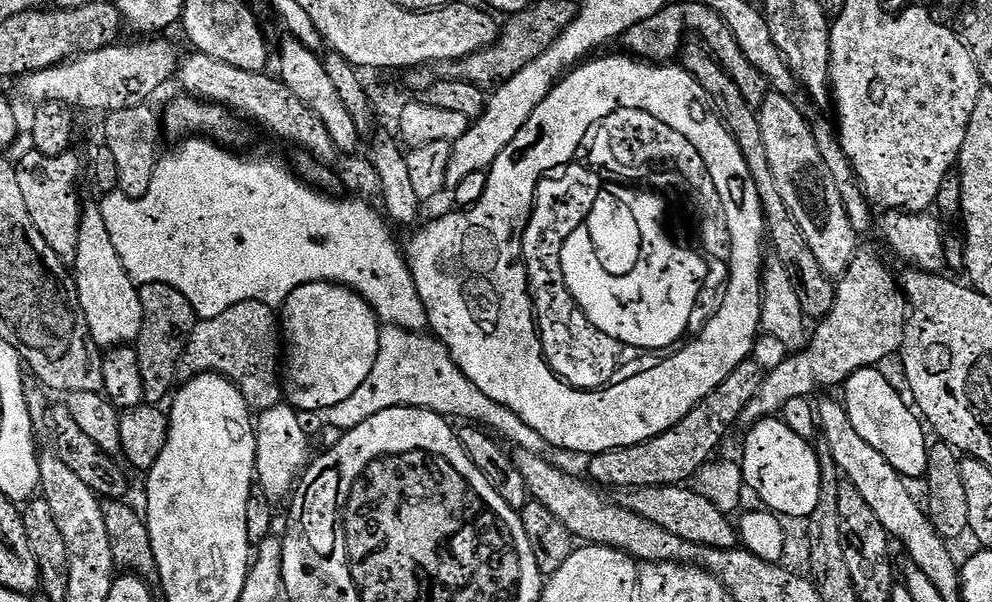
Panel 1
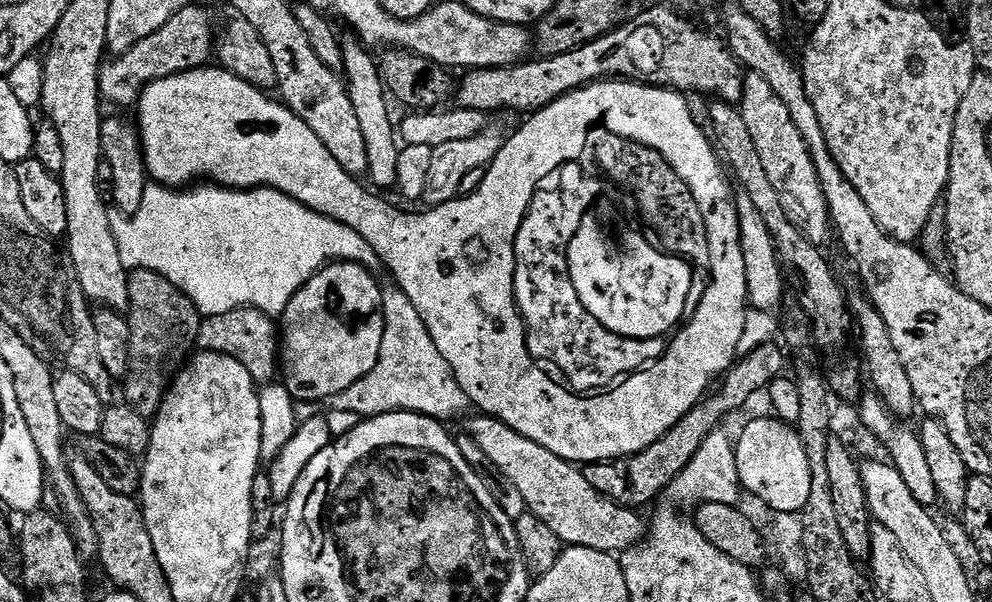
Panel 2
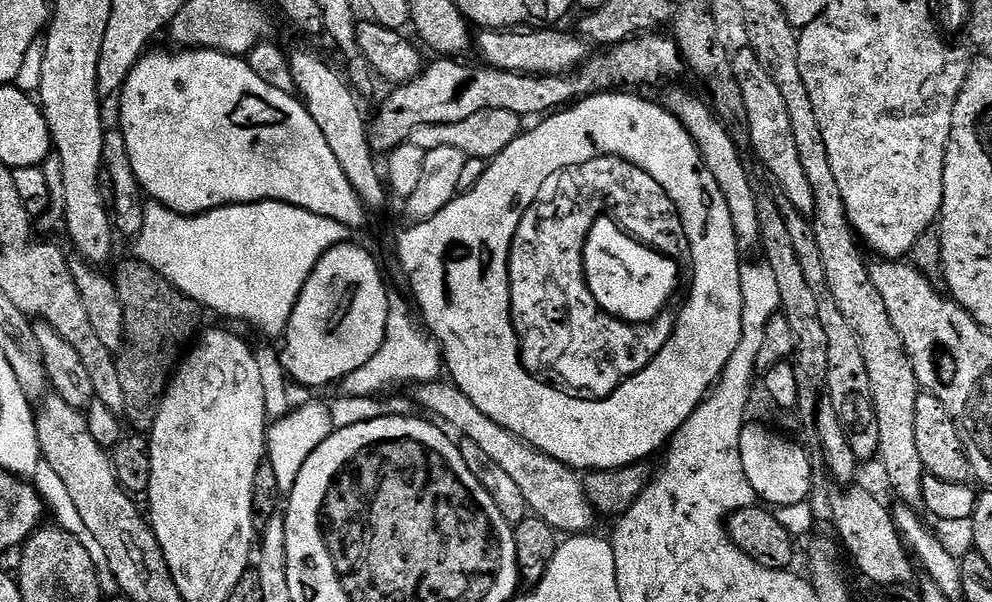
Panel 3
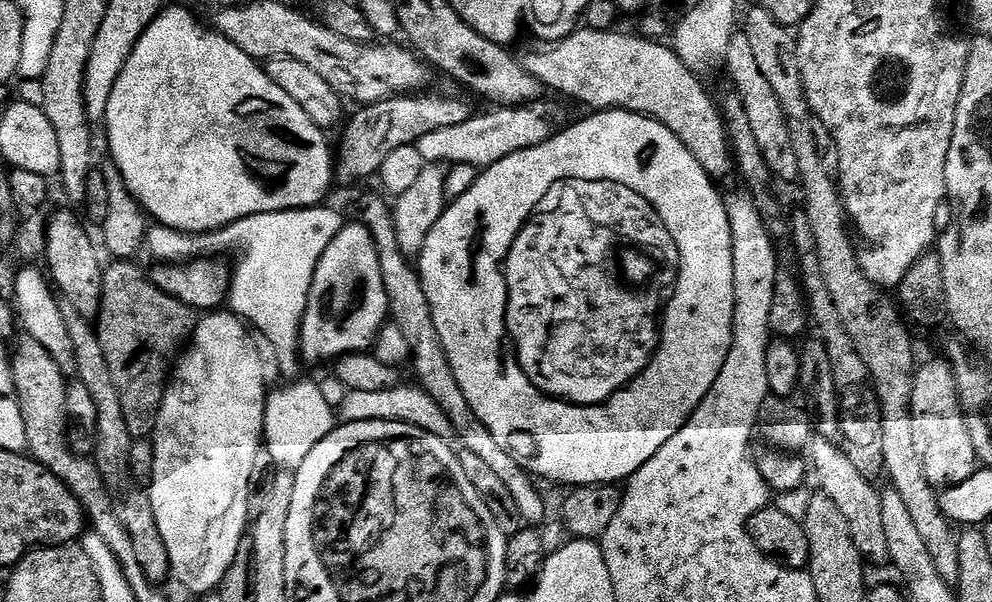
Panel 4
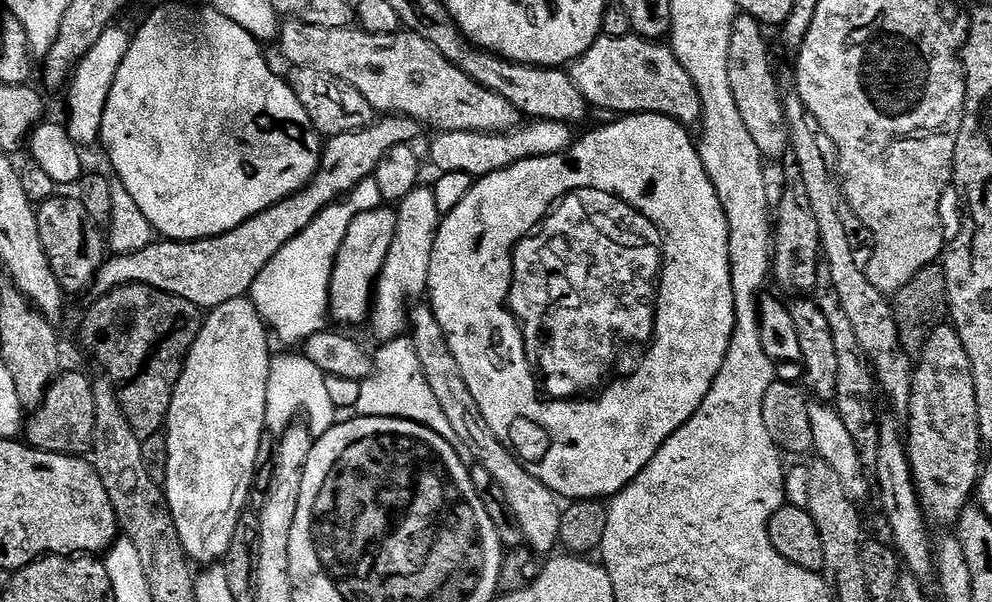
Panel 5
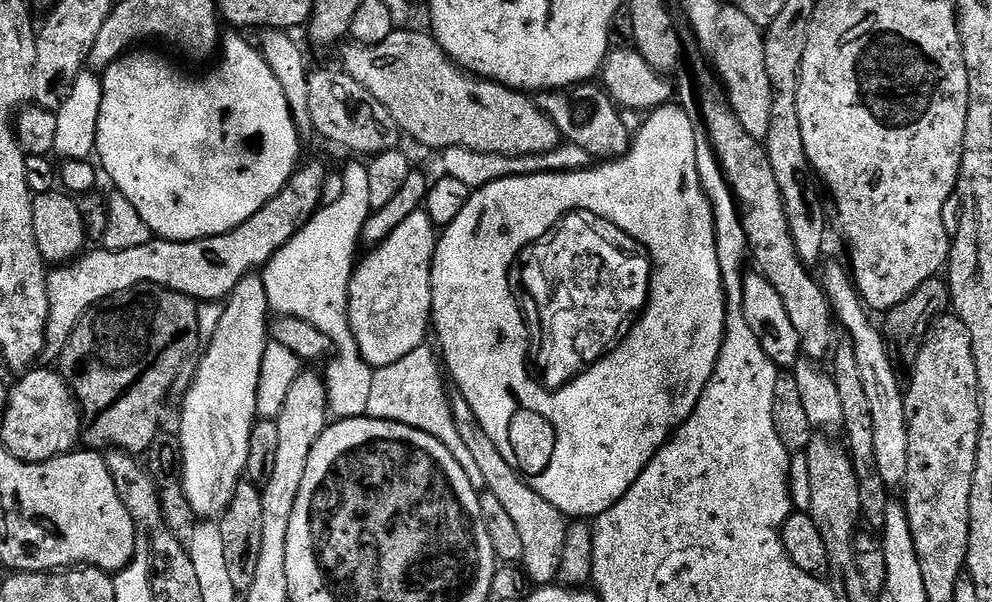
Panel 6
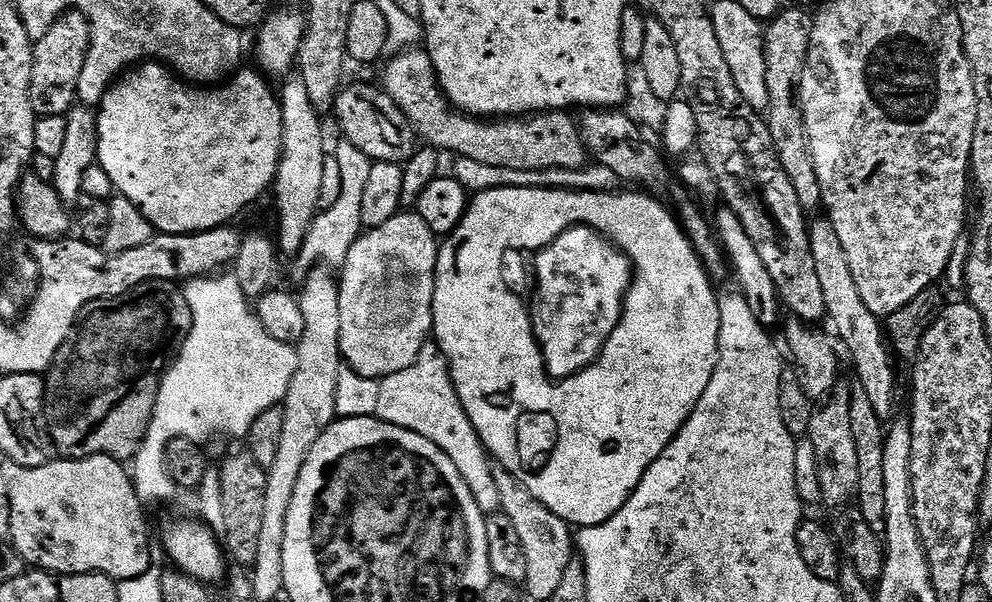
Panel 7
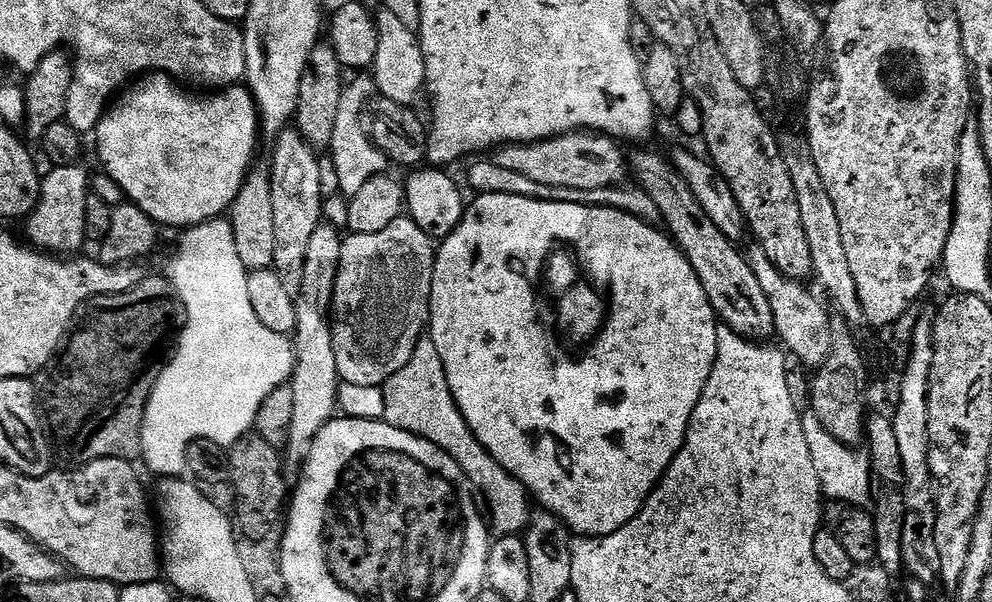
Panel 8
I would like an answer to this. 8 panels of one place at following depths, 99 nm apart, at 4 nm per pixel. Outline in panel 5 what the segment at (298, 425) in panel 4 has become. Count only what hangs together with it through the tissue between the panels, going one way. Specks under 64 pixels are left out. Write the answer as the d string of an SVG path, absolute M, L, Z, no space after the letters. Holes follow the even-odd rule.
M303 354L296 356L277 355L272 362L272 369L268 375L268 393L266 406L268 407L267 431L272 434L285 432L297 423L296 415L305 412L308 415L307 427L313 433L329 432L338 422L338 411L330 400L326 391L327 376L314 362L310 362Z

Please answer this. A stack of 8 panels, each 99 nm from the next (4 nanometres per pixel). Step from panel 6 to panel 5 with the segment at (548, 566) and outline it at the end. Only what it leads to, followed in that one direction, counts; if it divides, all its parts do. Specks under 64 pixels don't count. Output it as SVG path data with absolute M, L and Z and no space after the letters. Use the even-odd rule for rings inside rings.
M417 303L411 309L410 339L414 350L418 350L418 362L422 362L426 383L434 393L434 398L438 398L438 406L442 406L450 426L454 426L454 434L462 438L462 446L466 446L468 456L476 459L475 463L485 468L494 477L494 482L502 486L502 494L506 494L506 502L510 510L514 510L518 526L522 526L525 545L537 554L555 553L560 543L561 497L538 482L534 474L527 472L511 448L497 438L490 426L486 426L486 418L482 418L478 402L474 402L474 394L470 394L470 386L466 386L462 370L458 370L458 362L454 362L454 354L450 354L446 334L442 334L442 326L438 326L438 318L427 303Z

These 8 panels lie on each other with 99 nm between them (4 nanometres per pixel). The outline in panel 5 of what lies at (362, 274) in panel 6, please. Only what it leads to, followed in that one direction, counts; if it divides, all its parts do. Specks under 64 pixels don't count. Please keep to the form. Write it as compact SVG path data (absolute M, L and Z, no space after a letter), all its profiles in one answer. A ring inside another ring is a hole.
M418 186L410 194L406 194L406 198L399 201L396 208L398 230L394 234L390 254L386 254L380 277L376 280L370 313L372 332L380 342L397 340L409 331L410 305L419 301L428 290L430 254L434 250L434 238L440 229L442 215L435 202L433 189L424 187Z

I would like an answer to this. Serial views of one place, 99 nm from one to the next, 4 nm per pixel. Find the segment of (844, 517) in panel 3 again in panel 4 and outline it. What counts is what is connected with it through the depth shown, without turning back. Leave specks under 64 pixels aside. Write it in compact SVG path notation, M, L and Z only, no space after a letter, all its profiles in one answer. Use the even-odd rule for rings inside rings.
M817 435L810 445L810 464L814 469L814 476L820 479L819 491L829 496L842 510L846 522L850 522L850 532L865 561L873 565L885 563L889 559L890 545L886 542L886 529L882 523L880 492L860 473L859 466L839 448L840 446L837 441L828 440L822 435Z

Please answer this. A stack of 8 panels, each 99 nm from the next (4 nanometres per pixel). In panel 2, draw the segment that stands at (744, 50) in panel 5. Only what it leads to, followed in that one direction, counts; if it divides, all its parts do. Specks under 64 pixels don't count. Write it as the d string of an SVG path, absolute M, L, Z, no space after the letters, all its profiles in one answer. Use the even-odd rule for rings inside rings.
M748 72L744 77L743 102L739 105L742 119L754 138L754 147L762 157L762 166L766 166L766 174L770 182L774 182L774 190L778 190L778 198L782 198L782 210L786 210L786 218L802 230L802 234L811 244L824 246L828 235L833 235L832 215L828 213L828 199L822 194L822 182L818 178L818 170L814 170L814 162L810 158L810 150L798 134L798 126L794 126L794 118L790 118L790 110L786 110L782 98L774 94L770 82L762 78L762 74Z

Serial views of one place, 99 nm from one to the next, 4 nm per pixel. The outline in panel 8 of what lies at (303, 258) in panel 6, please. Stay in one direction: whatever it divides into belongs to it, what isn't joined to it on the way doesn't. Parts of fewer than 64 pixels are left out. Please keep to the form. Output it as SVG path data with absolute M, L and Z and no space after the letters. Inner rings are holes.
M360 74L357 80L349 79L344 86L344 93L338 102L338 119L334 121L334 138L330 155L338 172L340 192L345 197L352 197L370 182L370 178L381 175L385 171L386 157L382 150L368 137L366 127L366 106L371 105L377 95L376 84L368 74ZM431 338L418 342L410 362L406 362L402 370L394 373L382 388L341 383L337 403L341 413L349 419L383 419L384 423L390 426L434 442L434 446L438 446L454 462L458 462L458 466L478 492L480 487L479 495L481 497L484 495L488 499L487 515L490 517L490 528L493 533L515 536L527 529L530 523L530 511L528 512L530 500L525 493L524 485L515 480L494 457L488 455L488 451L481 446L478 438L470 430L466 418L462 418L452 397L446 370L438 354L438 346L434 346Z

